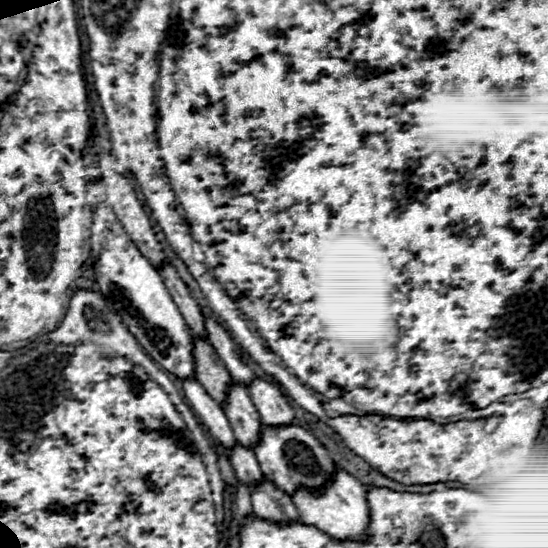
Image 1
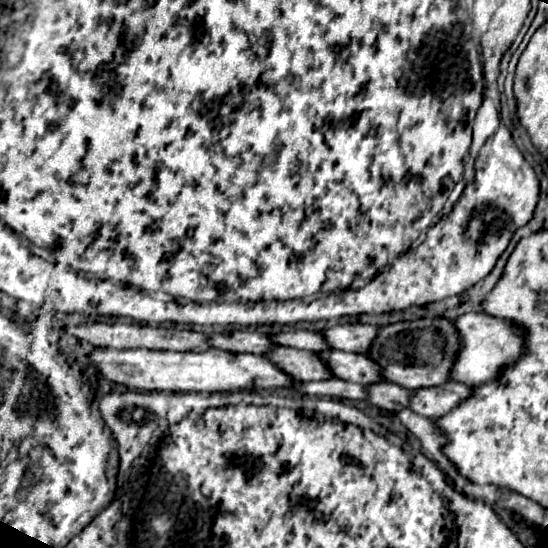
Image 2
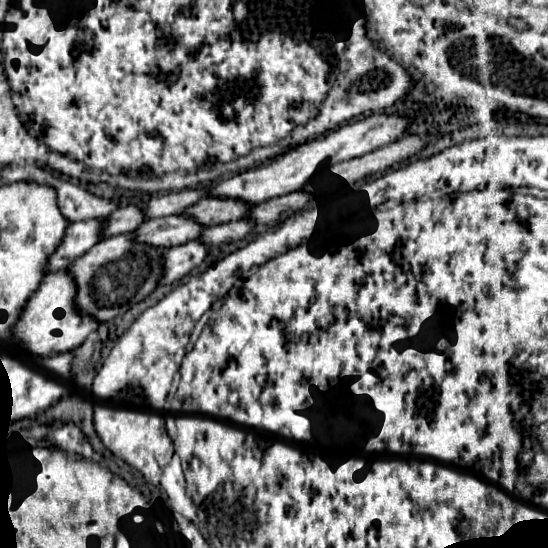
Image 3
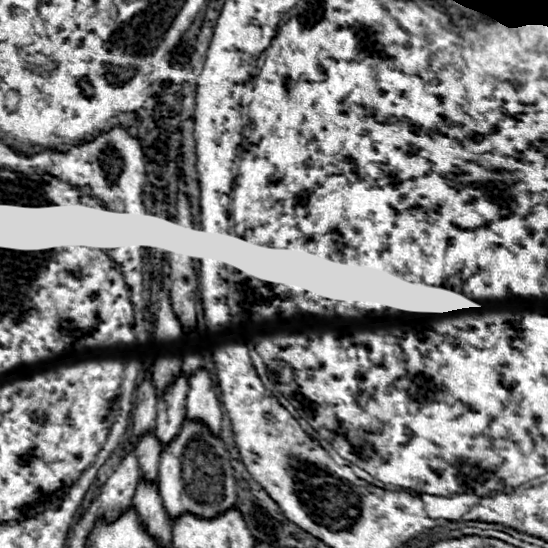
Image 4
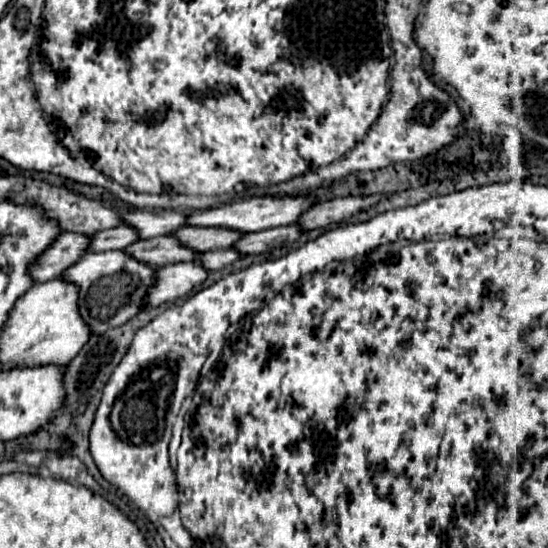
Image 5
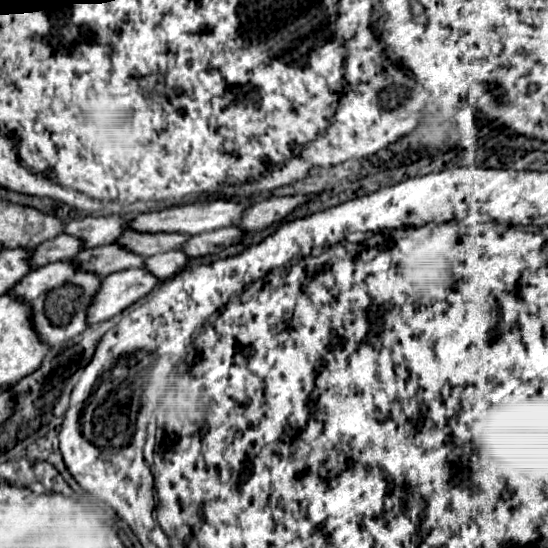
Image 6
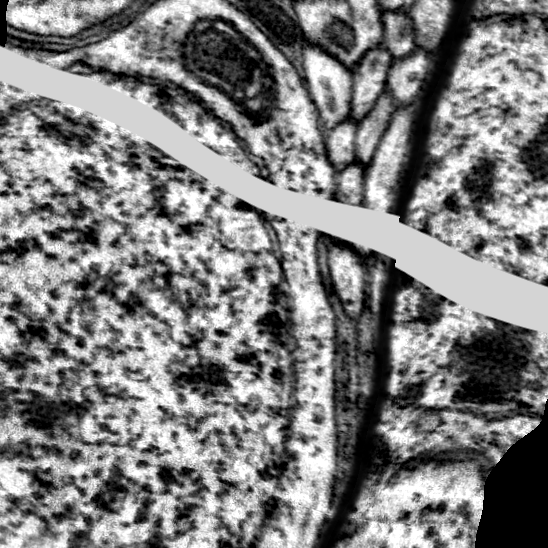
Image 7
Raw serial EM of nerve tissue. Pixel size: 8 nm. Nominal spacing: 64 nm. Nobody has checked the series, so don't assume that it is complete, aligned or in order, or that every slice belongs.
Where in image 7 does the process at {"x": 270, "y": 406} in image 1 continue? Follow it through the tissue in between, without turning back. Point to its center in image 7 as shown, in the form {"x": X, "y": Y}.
{"x": 328, "y": 82}

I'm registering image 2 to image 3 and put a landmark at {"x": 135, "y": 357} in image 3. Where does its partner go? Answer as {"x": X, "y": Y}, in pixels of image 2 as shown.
{"x": 447, "y": 272}

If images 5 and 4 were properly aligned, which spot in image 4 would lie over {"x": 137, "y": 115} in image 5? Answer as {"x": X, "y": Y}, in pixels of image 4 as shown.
{"x": 35, "y": 428}

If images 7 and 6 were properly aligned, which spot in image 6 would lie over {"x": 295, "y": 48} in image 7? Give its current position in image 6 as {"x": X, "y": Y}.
{"x": 83, "y": 340}

